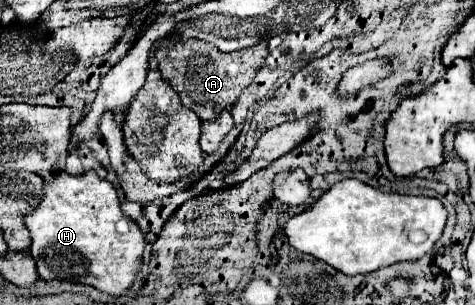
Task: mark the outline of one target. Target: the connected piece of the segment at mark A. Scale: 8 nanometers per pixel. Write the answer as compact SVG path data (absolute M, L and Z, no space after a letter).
M186 40L186 42L176 42L170 48L158 50L156 62L158 62L158 70L162 72L162 78L166 78L170 86L180 94L182 104L194 110L200 120L212 120L238 100L240 92L252 82L256 70L264 64L266 54L268 54L268 44L264 40L254 46L248 46L246 50L238 50L230 54L222 54L210 42Z

